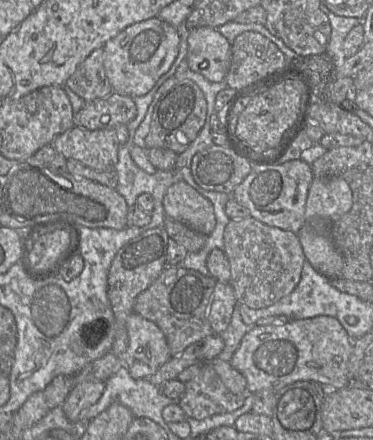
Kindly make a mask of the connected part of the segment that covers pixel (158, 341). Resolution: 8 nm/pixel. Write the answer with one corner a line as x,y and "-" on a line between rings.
133,312
126,320
125,327
129,345
124,365
134,379
149,379
171,357
166,337
152,321

